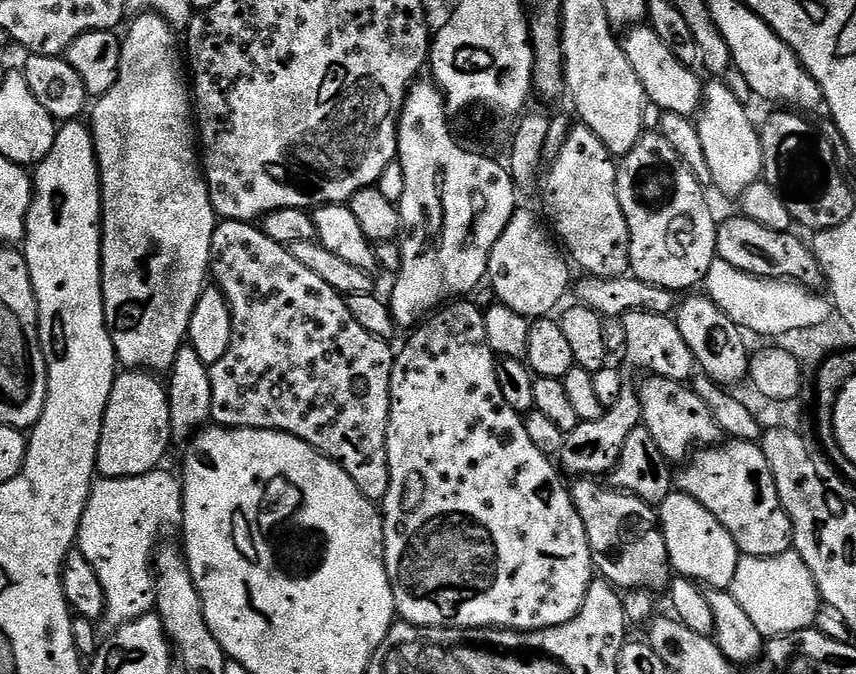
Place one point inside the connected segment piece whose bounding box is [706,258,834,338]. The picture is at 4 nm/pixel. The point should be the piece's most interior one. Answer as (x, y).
(772, 307)

